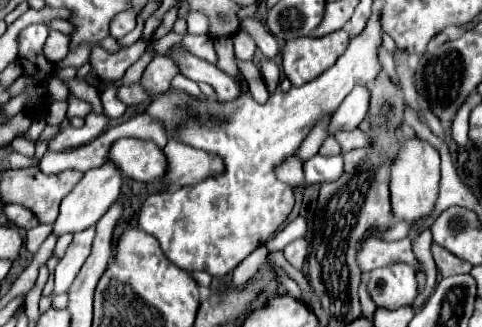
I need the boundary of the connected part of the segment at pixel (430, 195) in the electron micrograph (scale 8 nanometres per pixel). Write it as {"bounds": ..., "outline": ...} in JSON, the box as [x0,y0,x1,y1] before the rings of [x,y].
{"bounds":[391,138,439,222],"outline":[[[401,138],[401,150],[397,152],[397,158],[391,166],[391,212],[395,220],[407,220],[413,222],[425,214],[429,214],[435,206],[437,194],[439,194],[439,152],[435,146],[421,138]]]}

